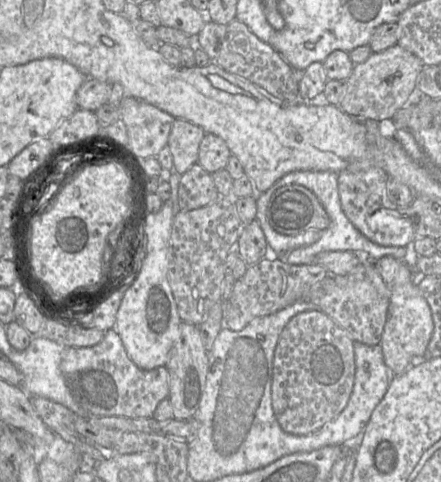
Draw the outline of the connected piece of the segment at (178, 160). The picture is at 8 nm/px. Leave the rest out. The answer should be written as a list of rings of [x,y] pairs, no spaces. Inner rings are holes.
[[[176,119],[168,138],[168,147],[173,156],[174,170],[184,174],[197,163],[199,146],[205,131],[184,119]]]

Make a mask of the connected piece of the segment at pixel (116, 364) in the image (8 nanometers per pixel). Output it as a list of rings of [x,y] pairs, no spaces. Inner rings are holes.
[[[114,329],[105,332],[103,339],[90,347],[68,347],[62,352],[60,370],[75,401],[91,416],[152,417],[158,404],[168,399],[169,374],[166,367],[153,370],[139,368],[128,356],[119,334]]]

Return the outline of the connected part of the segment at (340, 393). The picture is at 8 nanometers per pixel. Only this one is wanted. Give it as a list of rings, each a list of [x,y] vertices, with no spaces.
[[[321,310],[295,315],[282,330],[274,351],[272,407],[281,429],[307,435],[336,418],[346,407],[355,379],[355,341]]]

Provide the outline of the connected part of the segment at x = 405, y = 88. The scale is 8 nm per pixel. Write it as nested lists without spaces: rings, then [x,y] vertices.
[[[398,44],[373,53],[366,61],[354,65],[346,80],[347,93],[339,107],[362,122],[369,119],[378,122],[391,119],[400,108],[409,103],[418,75],[425,66],[418,56]]]

